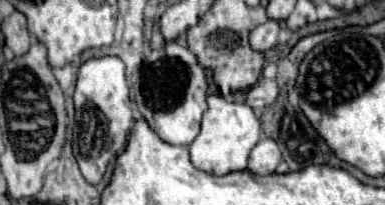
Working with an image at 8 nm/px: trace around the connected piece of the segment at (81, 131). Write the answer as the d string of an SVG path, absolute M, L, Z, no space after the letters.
M117 56L89 58L79 68L75 100L75 128L73 128L73 152L81 174L89 184L97 184L107 166L125 150L127 134L133 126L129 88L125 80L125 64Z

